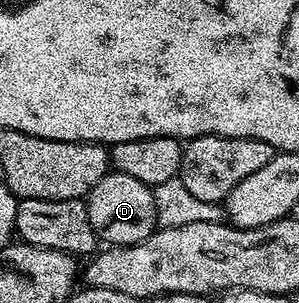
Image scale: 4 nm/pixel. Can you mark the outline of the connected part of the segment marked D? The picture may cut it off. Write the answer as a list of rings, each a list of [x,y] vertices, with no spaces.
[[[108,171],[98,182],[98,186],[94,186],[94,190],[88,192],[86,203],[90,214],[90,226],[97,241],[105,245],[137,244],[145,240],[151,232],[157,231],[154,191],[149,185],[138,182],[138,178],[130,178],[130,174]]]

